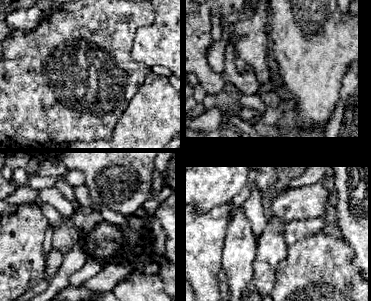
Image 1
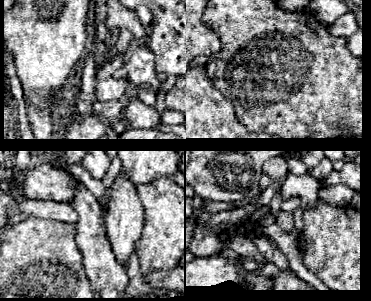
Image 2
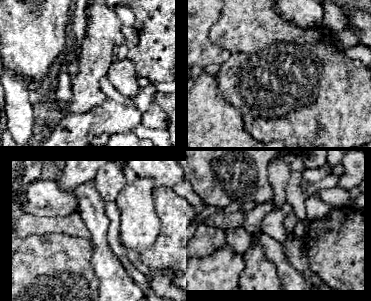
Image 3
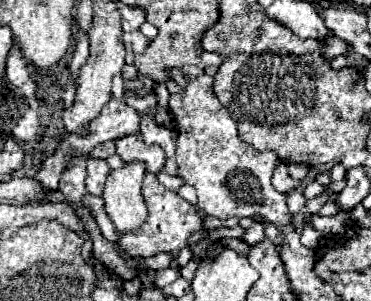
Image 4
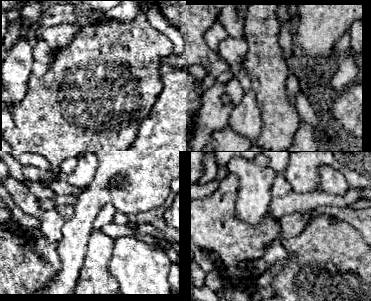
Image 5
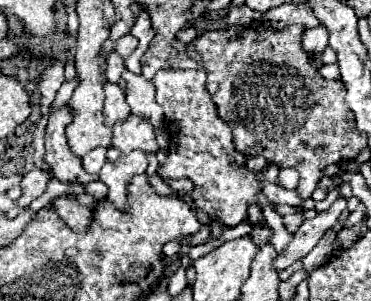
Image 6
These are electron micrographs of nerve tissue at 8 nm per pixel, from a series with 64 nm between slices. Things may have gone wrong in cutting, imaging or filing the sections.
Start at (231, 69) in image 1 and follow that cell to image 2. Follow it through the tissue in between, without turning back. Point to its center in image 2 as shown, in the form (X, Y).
(107, 88)

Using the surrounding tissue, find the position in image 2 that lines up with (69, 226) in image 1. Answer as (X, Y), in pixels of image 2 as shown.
(279, 212)

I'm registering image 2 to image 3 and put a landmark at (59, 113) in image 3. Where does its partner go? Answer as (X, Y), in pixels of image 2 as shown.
(73, 106)

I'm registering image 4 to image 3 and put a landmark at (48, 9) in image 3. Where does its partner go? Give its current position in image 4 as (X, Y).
(59, 14)

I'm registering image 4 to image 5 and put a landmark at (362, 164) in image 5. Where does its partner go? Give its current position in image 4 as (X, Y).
(13, 163)

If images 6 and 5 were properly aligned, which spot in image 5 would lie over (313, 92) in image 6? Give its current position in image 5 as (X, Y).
(59, 93)

